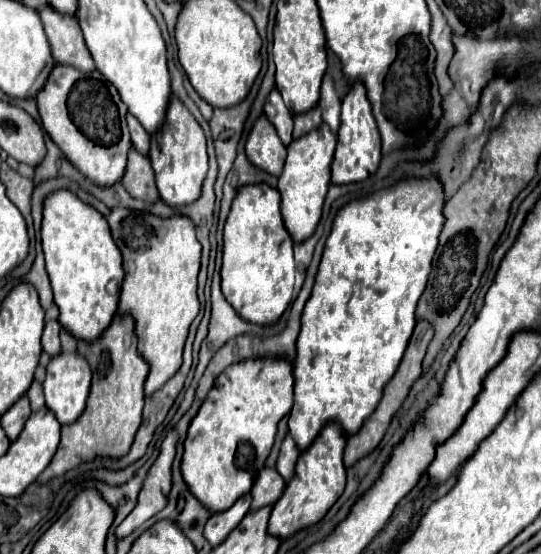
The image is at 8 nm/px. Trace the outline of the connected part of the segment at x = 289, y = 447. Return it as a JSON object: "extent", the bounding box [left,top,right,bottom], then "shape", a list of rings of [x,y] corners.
{"extent":[277,433,299,481],"shape":[[[287,433],[287,437],[283,439],[283,445],[281,445],[279,459],[277,459],[277,471],[283,475],[285,481],[289,481],[289,479],[293,477],[297,457],[299,457],[299,447],[297,447],[295,441],[291,439],[291,435]]]}

